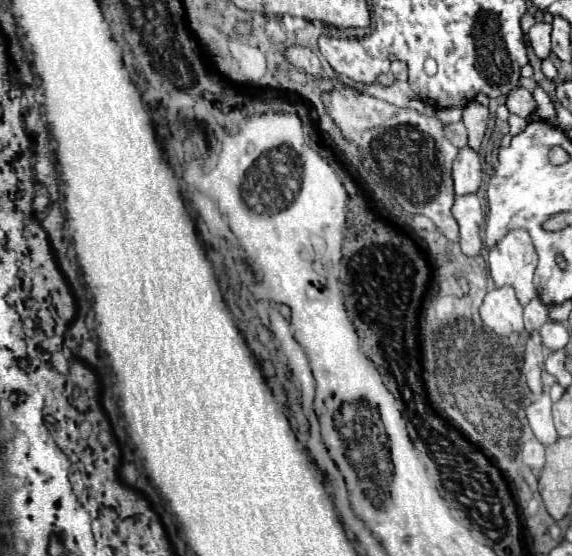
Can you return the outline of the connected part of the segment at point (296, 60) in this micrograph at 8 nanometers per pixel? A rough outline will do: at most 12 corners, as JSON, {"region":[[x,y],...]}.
{"region":[[293,46],[287,60],[309,74],[321,74],[321,62],[309,48]]}

